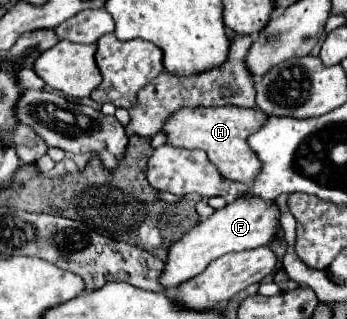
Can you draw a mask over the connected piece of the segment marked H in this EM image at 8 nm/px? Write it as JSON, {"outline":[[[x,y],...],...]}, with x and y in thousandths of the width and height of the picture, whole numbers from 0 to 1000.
{"outline":[[[522,339],[510,345],[481,389],[470,389],[470,414],[481,426],[487,458],[539,464],[539,470],[591,470],[608,514],[637,539],[643,558],[671,571],[718,577],[735,564],[741,539],[752,533],[752,508],[718,470],[712,426],[741,414],[752,389],[764,389],[764,357],[752,345],[712,345],[712,339]]]}

